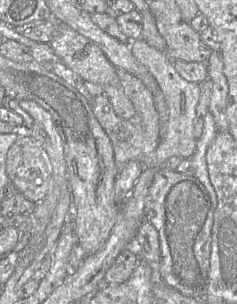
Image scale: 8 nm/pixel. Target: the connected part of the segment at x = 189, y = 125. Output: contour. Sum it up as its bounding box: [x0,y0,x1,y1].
[130,39,201,168]

